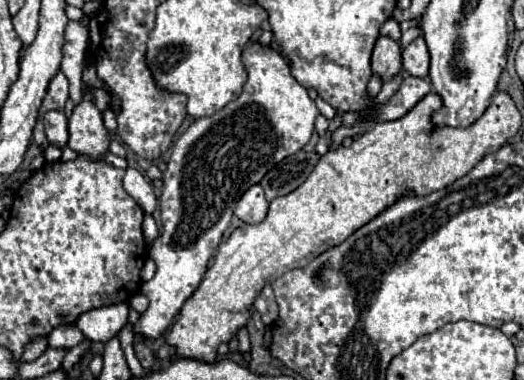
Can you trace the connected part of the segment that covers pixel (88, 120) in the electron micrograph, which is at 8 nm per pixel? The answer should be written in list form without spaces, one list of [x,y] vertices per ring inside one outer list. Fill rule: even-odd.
[[[83,89],[83,99],[75,105],[69,117],[69,143],[79,155],[89,155],[91,159],[101,159],[109,149],[109,135],[103,125],[101,111],[93,103],[91,89]]]

